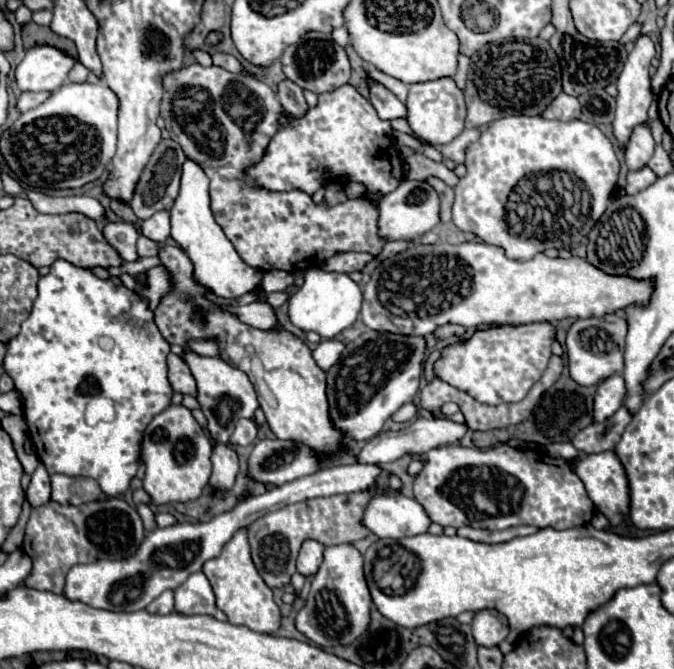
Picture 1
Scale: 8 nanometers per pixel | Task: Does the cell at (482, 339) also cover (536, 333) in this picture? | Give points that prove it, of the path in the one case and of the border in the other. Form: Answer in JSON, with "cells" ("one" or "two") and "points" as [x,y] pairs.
{"cells":"one","points":[[509,338]]}

